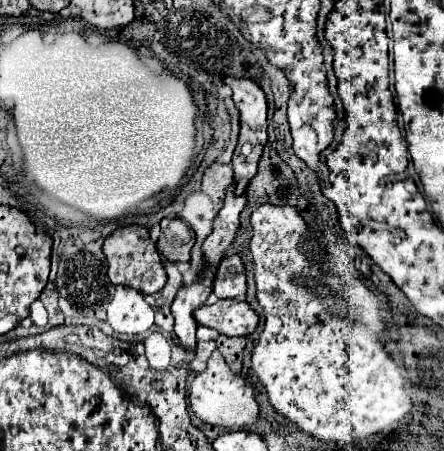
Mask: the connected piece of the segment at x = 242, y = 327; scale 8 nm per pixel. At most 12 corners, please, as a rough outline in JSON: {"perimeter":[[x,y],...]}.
{"perimeter":[[218,300],[194,312],[198,324],[224,336],[258,326],[248,302]]}

